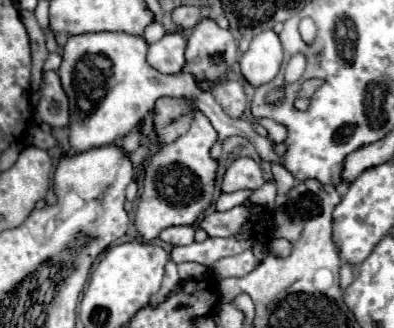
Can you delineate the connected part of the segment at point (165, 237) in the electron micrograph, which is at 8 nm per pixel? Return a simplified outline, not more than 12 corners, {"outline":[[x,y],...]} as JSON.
{"outline":[[193,226],[165,228],[159,238],[171,246],[191,244]]}

